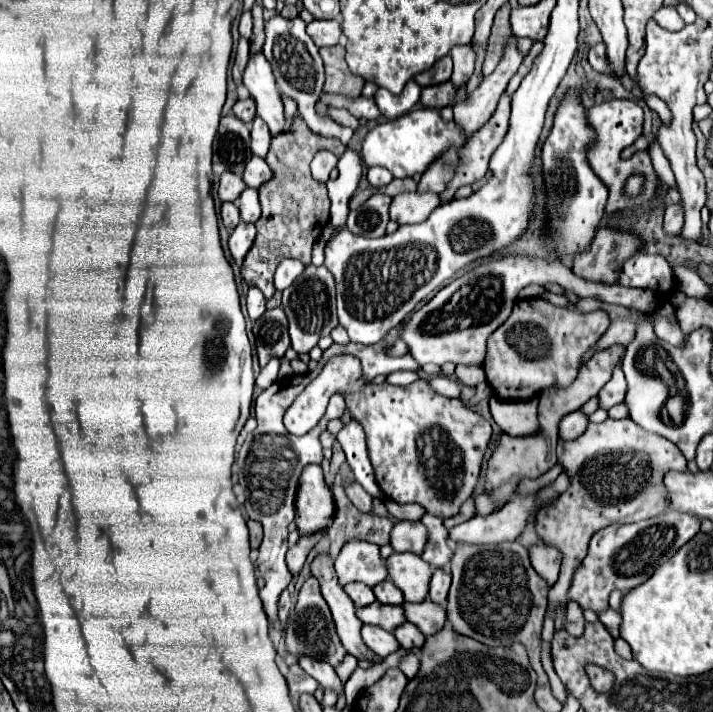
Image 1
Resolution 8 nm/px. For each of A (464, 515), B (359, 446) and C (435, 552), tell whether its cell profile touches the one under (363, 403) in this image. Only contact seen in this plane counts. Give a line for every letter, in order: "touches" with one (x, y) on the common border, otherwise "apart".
A: touches (459, 510)
B: touches (369, 456)
C: touches (434, 515)

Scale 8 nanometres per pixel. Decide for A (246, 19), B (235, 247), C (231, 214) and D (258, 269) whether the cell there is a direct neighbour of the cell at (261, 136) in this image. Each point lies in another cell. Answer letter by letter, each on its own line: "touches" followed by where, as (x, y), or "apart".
A: apart
B: apart
C: apart
D: touches (268, 147)

